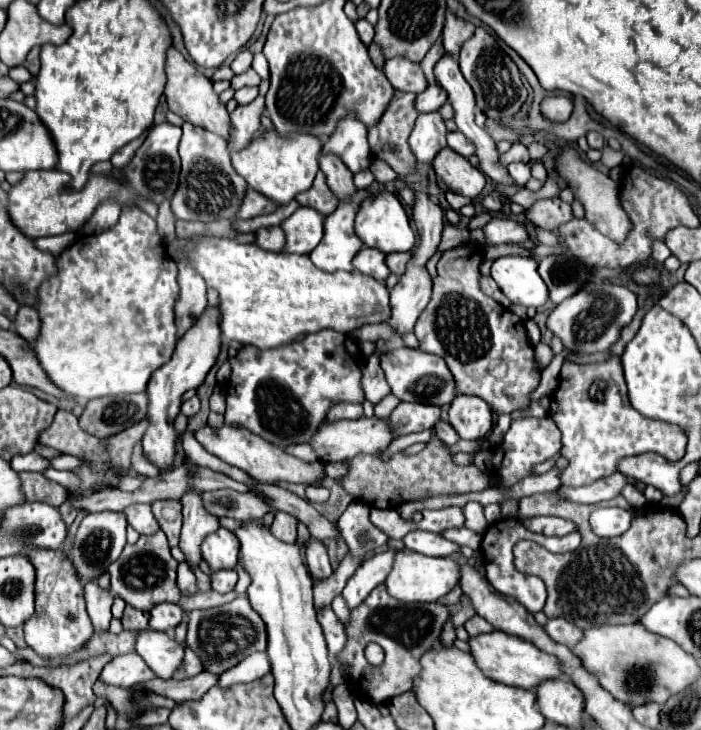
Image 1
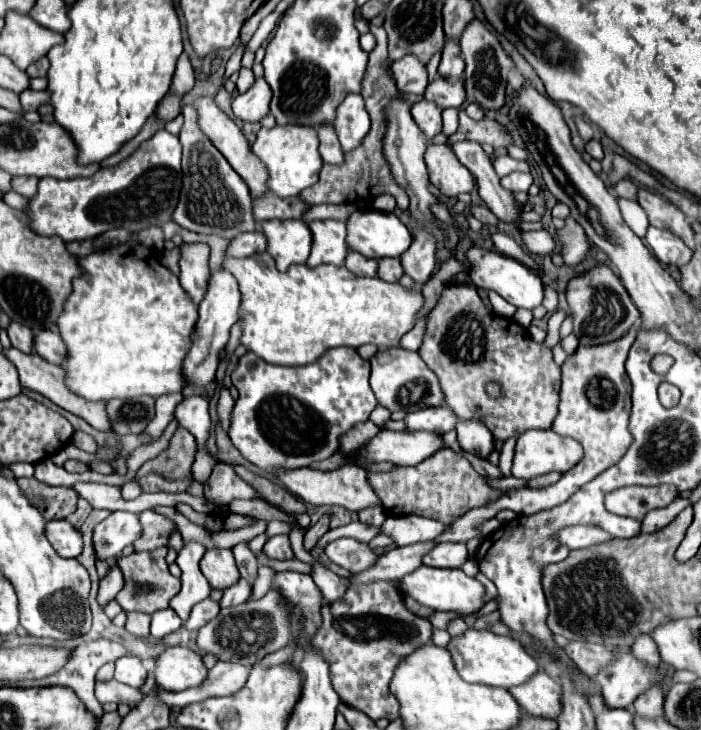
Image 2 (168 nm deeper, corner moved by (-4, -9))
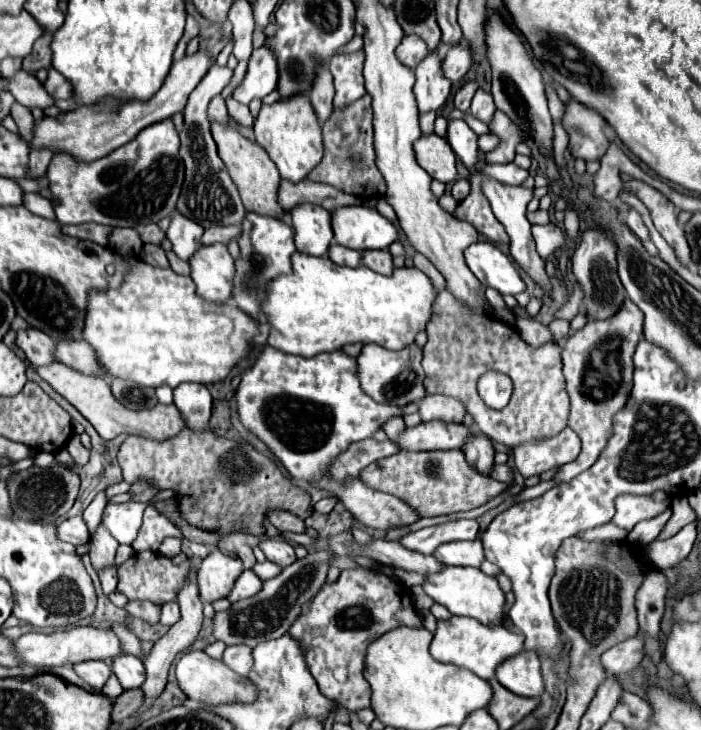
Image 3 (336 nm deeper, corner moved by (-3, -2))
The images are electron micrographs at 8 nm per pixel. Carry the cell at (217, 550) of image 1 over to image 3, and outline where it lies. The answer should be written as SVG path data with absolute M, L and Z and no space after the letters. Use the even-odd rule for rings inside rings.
M213 552L209 554L199 568L197 584L199 584L199 596L203 602L213 604L215 600L227 598L235 586L235 580L239 574L243 574L243 562L235 554L223 554Z

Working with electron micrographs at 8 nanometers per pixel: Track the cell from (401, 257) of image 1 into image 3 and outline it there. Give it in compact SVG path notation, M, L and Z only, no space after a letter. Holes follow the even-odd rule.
M365 250L365 252L361 252L361 264L379 272L379 274L391 274L393 272L391 254L387 250Z

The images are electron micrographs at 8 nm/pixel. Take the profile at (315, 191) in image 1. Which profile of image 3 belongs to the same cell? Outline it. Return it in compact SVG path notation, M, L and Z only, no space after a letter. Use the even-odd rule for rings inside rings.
M371 96L347 104L345 108L333 108L331 118L323 124L323 146L325 154L319 166L309 174L309 180L329 184L347 194L355 194L361 198L381 198L385 194L385 180L375 166L373 158L373 130L371 130Z

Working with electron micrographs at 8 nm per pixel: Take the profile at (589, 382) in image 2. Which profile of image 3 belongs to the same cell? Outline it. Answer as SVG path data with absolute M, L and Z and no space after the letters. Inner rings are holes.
M625 298L619 312L607 320L589 320L581 330L569 336L561 352L563 376L571 398L569 428L581 438L581 454L575 462L563 464L555 482L567 482L595 464L599 452L611 436L611 418L619 412L633 388L633 354L643 338L643 312Z

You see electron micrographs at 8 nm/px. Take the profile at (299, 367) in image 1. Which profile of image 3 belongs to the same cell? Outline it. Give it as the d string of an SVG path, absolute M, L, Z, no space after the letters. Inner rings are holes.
M267 346L257 358L255 366L241 374L241 384L237 386L235 398L243 426L255 432L271 448L271 452L281 460L295 480L303 482L331 478L329 468L339 454L343 454L353 442L371 438L389 418L397 414L403 416L401 408L393 404L379 404L361 390L359 378L355 376L355 358L347 356L343 350L303 358Z

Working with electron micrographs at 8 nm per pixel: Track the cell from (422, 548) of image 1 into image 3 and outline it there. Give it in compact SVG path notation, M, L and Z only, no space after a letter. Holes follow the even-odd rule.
M479 538L471 540L471 542L449 542L439 546L433 556L449 566L473 566L479 568L481 562L485 560L483 554L483 544Z

